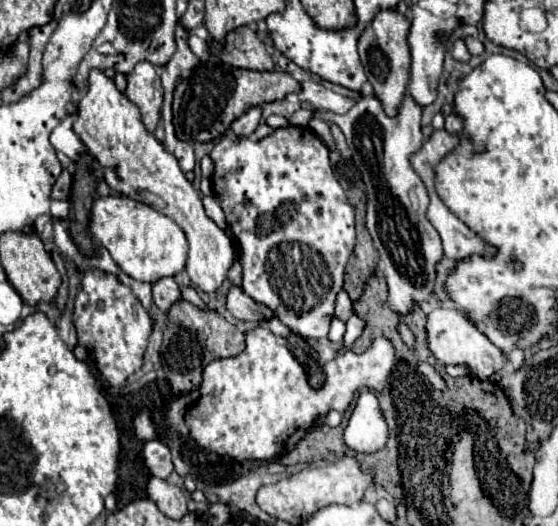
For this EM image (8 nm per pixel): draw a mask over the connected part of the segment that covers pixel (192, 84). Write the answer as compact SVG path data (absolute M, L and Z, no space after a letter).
M225 63L199 65L189 77L183 77L173 95L173 125L177 127L177 137L183 141L209 143L215 137L223 137L235 119L239 119L247 109L263 105L267 101L283 99L289 93L297 93L299 83L279 71L247 71L229 67Z

